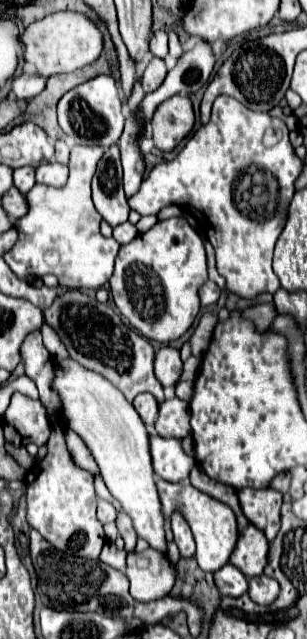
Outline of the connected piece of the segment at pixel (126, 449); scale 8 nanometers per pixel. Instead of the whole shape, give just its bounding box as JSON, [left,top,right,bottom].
[52,359,166,551]

